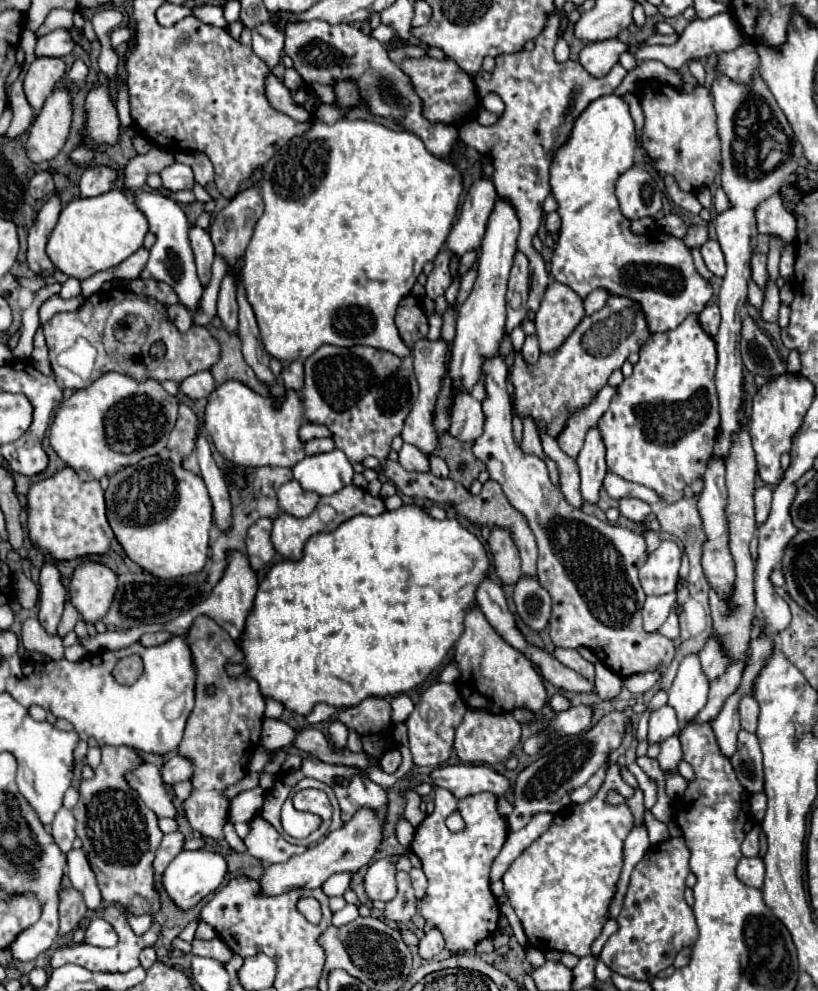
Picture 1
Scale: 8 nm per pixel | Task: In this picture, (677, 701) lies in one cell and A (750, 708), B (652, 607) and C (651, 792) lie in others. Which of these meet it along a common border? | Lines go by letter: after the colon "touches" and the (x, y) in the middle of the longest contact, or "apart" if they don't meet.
A: apart
B: apart
C: apart

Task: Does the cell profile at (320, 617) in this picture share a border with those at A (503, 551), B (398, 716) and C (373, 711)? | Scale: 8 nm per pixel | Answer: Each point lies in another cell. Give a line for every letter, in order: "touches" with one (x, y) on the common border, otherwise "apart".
A: touches (490, 558)
B: touches (400, 693)
C: touches (365, 698)

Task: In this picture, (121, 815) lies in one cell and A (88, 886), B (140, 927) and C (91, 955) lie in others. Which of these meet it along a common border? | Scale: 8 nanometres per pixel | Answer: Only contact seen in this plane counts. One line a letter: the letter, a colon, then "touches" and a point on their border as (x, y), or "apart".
A: touches (94, 874)
B: touches (139, 914)
C: touches (116, 905)

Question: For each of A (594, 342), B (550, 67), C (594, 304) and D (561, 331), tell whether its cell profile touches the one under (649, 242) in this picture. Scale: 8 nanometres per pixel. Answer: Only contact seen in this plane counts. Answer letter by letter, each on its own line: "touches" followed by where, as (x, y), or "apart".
A: touches (638, 306)
B: touches (570, 135)
C: touches (596, 289)
D: touches (569, 287)

